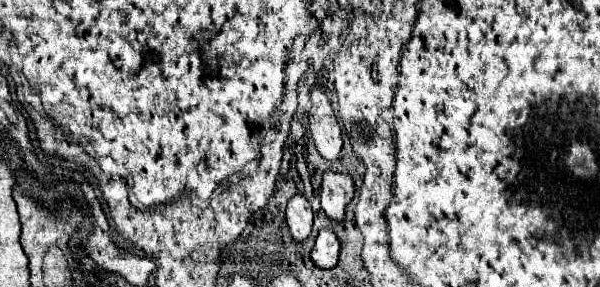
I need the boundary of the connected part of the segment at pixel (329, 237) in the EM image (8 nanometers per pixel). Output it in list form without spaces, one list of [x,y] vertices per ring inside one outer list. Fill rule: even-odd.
[[[326,228],[320,230],[316,244],[312,248],[312,262],[322,270],[330,270],[338,262],[338,252],[340,252],[340,242],[336,240],[334,232]]]

